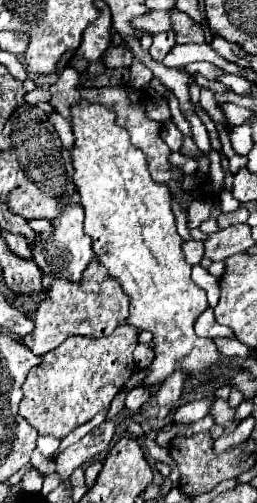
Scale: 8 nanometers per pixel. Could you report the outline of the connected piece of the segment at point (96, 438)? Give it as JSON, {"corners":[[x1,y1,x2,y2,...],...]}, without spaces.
{"corners":[[116,415,112,420,106,420,104,424,100,424,98,428,94,428,92,432,88,432,80,442,68,446,64,452,60,452,56,456,56,472,60,474,62,480,68,480,70,474,86,464,88,460,92,460,96,454,100,454,102,450,106,450,112,442,112,436,116,432,116,422,120,419]]}

